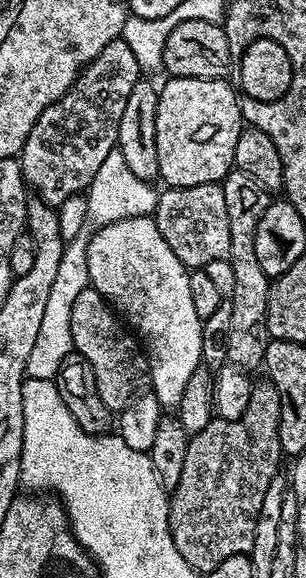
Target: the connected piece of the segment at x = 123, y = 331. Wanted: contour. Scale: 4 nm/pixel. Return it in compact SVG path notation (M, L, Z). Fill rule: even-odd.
M86 287L82 294L78 294L78 298L74 298L74 310L70 310L70 334L72 347L78 353L79 359L90 362L90 370L94 370L94 382L98 386L98 398L102 398L109 412L113 414L123 412L149 387L148 358L139 339L125 327L121 317L104 296L98 294L96 288Z

